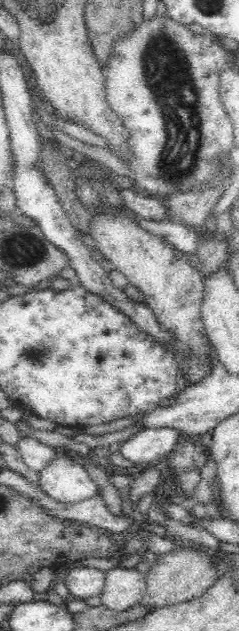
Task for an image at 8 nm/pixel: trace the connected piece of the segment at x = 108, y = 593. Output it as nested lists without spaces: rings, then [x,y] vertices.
[[[115,567],[105,572],[100,602],[109,610],[122,612],[139,604],[146,589],[146,576],[135,567]]]

